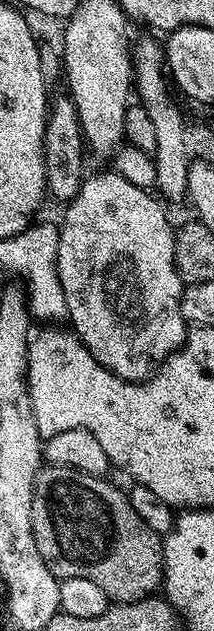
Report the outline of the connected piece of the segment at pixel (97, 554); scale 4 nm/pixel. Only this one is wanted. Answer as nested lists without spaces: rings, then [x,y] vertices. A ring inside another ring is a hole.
[[[53,466],[39,468],[34,479],[34,493],[32,494],[32,534],[36,542],[36,550],[40,550],[40,558],[44,558],[44,566],[48,566],[48,570],[59,582],[68,578],[88,578],[90,581],[96,582],[96,586],[100,586],[100,590],[104,590],[106,597],[114,604],[131,604],[137,600],[142,600],[145,596],[155,595],[163,587],[163,537],[159,533],[153,532],[148,526],[148,522],[144,522],[144,518],[140,518],[140,514],[136,514],[136,510],[132,510],[129,495],[125,491],[121,492],[116,485],[109,484],[108,481],[109,479],[89,476],[71,468],[56,468]]]

